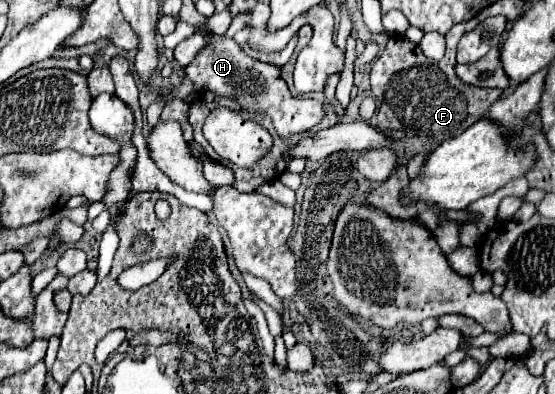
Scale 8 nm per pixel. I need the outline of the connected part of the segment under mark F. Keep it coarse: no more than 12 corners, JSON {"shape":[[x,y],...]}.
{"shape":[[392,37],[370,73],[378,129],[440,143],[504,91]]}

